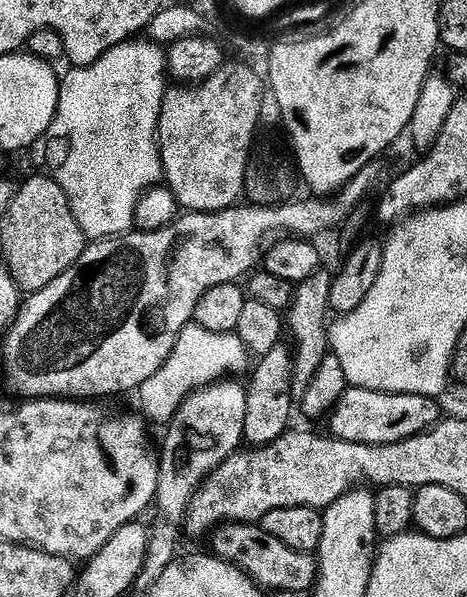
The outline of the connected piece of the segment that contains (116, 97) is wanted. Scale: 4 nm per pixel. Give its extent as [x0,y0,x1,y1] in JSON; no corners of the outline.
[33,40,168,240]

